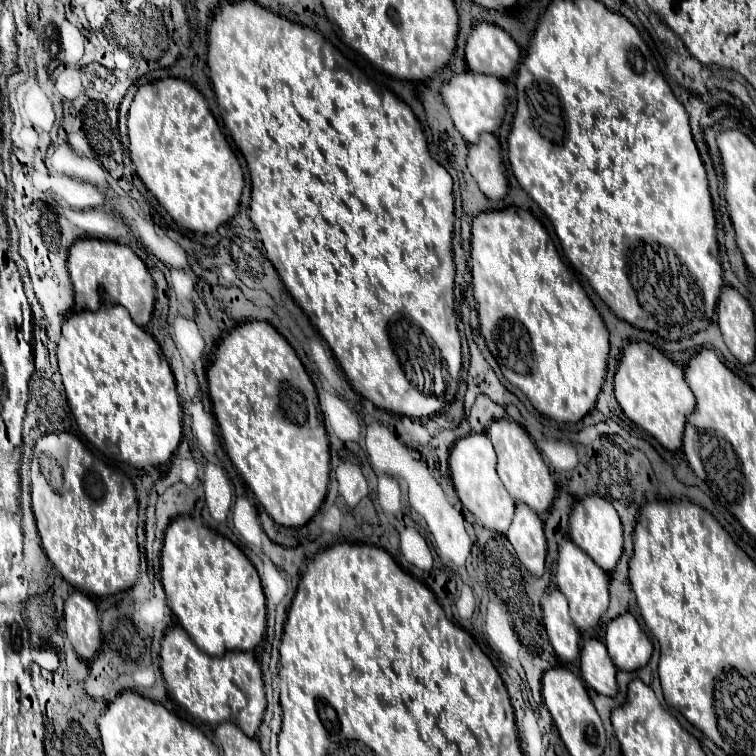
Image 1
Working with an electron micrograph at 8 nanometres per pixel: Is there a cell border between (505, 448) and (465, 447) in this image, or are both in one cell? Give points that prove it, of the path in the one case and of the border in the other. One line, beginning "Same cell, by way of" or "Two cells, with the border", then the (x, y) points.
Two cells, with the border (487, 433), (497, 454), (498, 476), (504, 483), (505, 489), (508, 490), (510, 496), (515, 500), (515, 503)

